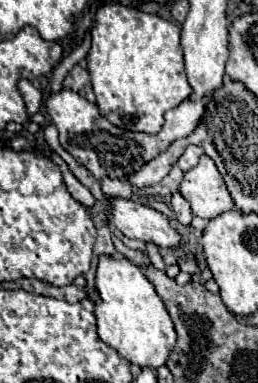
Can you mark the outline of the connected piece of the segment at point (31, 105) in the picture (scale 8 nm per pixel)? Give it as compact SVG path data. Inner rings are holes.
M20 80L20 82L18 82L18 88L20 88L20 94L22 94L22 98L24 98L28 116L34 116L34 114L40 110L42 92L40 92L38 88L34 88L28 80Z

